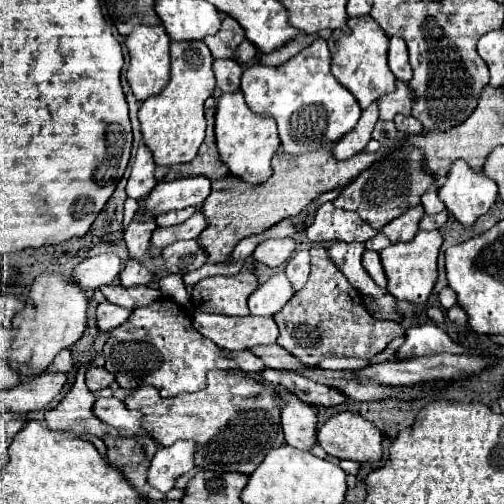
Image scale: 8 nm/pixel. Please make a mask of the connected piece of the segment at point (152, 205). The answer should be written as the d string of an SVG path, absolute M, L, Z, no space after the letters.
M203 175L197 177L183 177L175 181L159 181L155 189L149 193L143 209L149 215L159 215L163 211L175 211L183 207L197 207L211 193L211 179Z

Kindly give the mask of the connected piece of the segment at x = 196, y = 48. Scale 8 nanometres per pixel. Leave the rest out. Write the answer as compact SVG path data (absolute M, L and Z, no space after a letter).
M171 41L171 81L161 93L145 99L139 109L143 141L157 165L187 163L197 155L205 137L203 103L215 89L211 63L213 55L203 41Z

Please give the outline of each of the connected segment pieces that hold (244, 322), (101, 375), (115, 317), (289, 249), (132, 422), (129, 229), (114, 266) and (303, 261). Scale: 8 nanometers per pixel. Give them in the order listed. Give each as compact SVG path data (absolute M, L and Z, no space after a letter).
M195 311L193 327L213 339L223 349L241 351L253 345L267 345L277 341L277 325L273 317L221 317L213 313Z
M89 367L85 373L85 379L91 391L99 391L103 387L109 387L115 381L115 375L109 373L105 367Z
M103 301L97 307L97 325L101 331L111 331L111 329L123 325L129 319L129 315L131 315L131 309Z
M285 237L285 239L267 239L257 245L253 257L269 267L279 267L283 265L295 251L295 239Z
M117 397L109 399L97 399L93 405L93 413L107 425L115 427L121 437L135 437L135 435L149 435L147 429L143 427L143 413L141 411L131 411L125 407L123 401Z
M135 219L125 227L125 243L129 249L129 255L133 255L135 259L143 259L147 263L147 259L151 259L147 255L147 245L151 239L151 233L157 229L155 219Z
M107 253L81 261L73 269L73 279L83 289L99 289L103 285L111 285L121 271L123 271L123 261L117 255Z
M301 249L297 251L285 265L285 273L289 277L289 281L293 283L293 289L299 291L307 277L309 277L309 251L307 249Z

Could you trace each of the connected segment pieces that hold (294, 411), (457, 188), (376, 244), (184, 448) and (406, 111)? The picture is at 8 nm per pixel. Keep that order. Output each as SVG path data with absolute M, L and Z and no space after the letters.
M235 369L233 373L241 373L245 377L255 379L261 385L269 385L275 389L279 401L283 401L281 407L281 427L285 433L285 441L297 449L311 449L317 443L317 413L313 407L307 407L305 403L301 403L297 399L297 395L293 395L291 391L273 385L265 379L261 379L261 371L255 373L245 373Z
M463 159L453 161L447 181L439 187L439 199L463 225L473 225L497 199L497 185L485 173L473 171Z
M377 233L375 237L371 237L371 239L365 241L365 247L371 249L371 251L383 251L383 249L389 247L389 245L391 245L391 241L389 241L383 233Z
M177 441L169 447L159 447L147 475L147 483L161 493L173 489L173 481L195 469L195 443L193 441Z
M397 81L397 89L393 93L383 95L377 103L379 103L379 119L383 121L391 121L397 113L401 115L411 115L411 87L409 83Z

